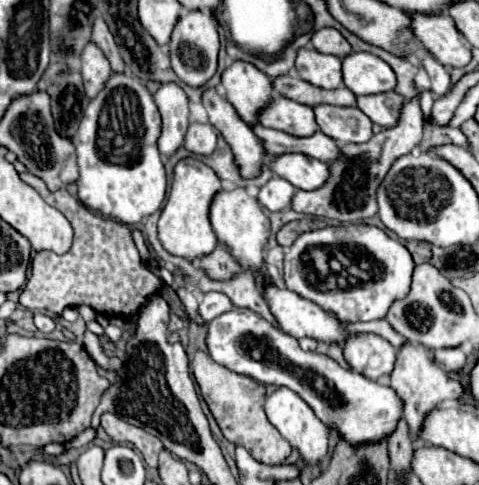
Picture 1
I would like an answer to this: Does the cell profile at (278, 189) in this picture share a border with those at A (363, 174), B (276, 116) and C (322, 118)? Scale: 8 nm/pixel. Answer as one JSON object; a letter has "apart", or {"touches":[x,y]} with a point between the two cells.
{"A":{"touches":[293,197]},"B":"apart","C":"apart"}

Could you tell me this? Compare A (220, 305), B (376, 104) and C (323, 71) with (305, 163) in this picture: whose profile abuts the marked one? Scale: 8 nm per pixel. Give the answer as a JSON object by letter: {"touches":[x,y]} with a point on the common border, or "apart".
{"A":"apart","B":"apart","C":"apart"}

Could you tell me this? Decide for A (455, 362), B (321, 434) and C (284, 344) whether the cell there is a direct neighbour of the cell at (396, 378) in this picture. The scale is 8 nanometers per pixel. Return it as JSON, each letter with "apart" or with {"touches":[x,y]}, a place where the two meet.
{"A":{"touches":[438,362]},"B":"apart","C":{"touches":[397,395]}}

